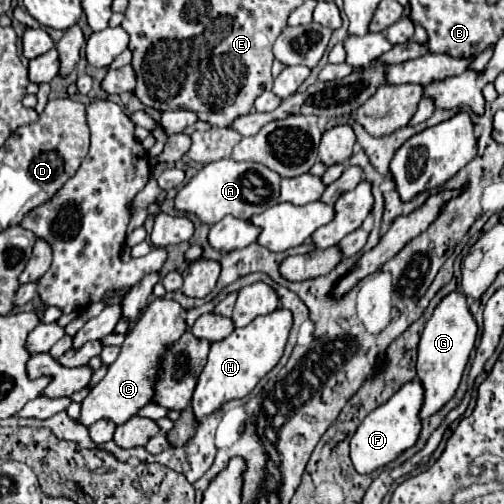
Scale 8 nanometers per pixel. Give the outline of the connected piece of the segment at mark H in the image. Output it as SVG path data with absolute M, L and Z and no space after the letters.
M275 309L269 315L253 319L247 327L235 329L227 339L213 343L191 399L195 419L219 411L221 405L227 401L243 399L279 363L283 347L289 337L291 323L293 323L291 311Z

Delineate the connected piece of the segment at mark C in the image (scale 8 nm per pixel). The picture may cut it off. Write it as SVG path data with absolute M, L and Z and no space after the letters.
M155 299L147 305L145 313L137 319L135 327L125 337L115 363L109 365L107 369L107 375L83 399L81 415L79 415L81 425L91 427L99 419L107 419L107 421L113 421L115 425L123 425L143 405L151 403L153 381L159 371L159 359L167 349L167 345L177 341L187 329L185 319L181 317L181 311L183 309L177 301L167 301L167 299Z

